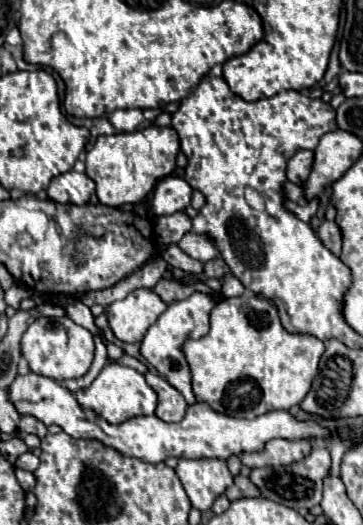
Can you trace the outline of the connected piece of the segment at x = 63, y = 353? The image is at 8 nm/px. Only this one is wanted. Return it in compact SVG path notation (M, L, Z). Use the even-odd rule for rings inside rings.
M39 316L33 324L29 324L21 340L21 354L29 362L29 368L39 376L47 376L57 382L85 376L93 362L93 350L95 350L95 344L93 344L91 332L75 324L69 316L63 316L63 318Z

